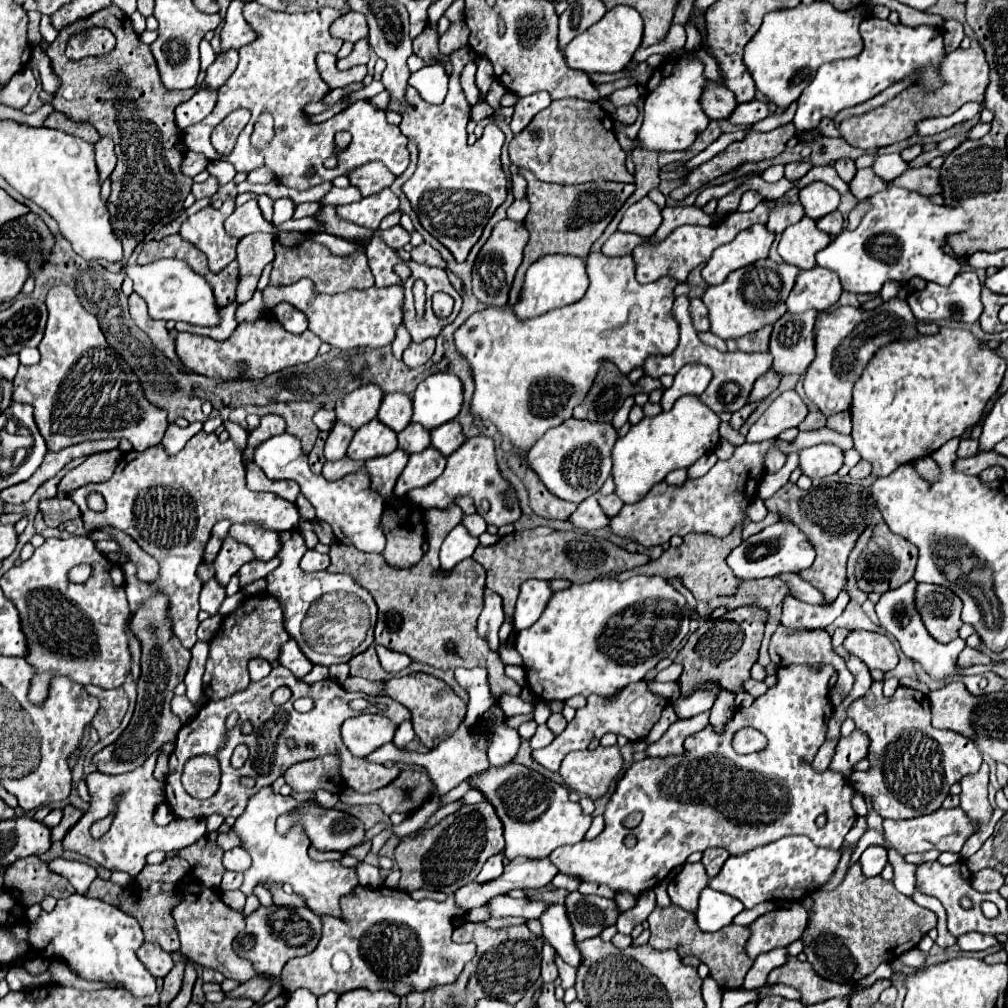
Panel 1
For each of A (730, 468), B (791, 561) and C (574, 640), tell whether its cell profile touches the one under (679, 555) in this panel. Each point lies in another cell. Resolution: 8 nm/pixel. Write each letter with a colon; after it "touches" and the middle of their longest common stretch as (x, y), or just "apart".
A: touches (712, 534)
B: touches (729, 566)
C: touches (640, 575)

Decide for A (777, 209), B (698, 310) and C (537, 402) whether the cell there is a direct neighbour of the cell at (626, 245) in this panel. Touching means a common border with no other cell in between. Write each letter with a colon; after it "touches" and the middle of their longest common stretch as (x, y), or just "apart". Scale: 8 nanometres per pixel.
A: apart
B: apart
C: touches (615, 256)

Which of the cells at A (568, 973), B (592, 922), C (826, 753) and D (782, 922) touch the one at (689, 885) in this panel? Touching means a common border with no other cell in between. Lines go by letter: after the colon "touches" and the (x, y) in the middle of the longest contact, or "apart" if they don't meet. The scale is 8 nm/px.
A: apart
B: apart
C: apart
D: apart

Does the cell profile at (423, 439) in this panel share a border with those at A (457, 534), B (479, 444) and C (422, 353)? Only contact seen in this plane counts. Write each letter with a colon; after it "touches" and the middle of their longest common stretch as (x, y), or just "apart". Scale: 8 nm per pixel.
A: apart
B: apart
C: apart

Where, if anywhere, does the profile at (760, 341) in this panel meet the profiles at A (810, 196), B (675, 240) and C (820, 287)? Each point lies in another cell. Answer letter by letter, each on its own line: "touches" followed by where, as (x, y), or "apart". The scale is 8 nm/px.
A: apart
B: apart
C: apart

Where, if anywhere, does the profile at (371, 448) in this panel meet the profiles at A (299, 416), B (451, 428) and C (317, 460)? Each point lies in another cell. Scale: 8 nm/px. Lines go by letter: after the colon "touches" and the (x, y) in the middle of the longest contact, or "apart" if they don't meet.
A: apart
B: apart
C: apart

